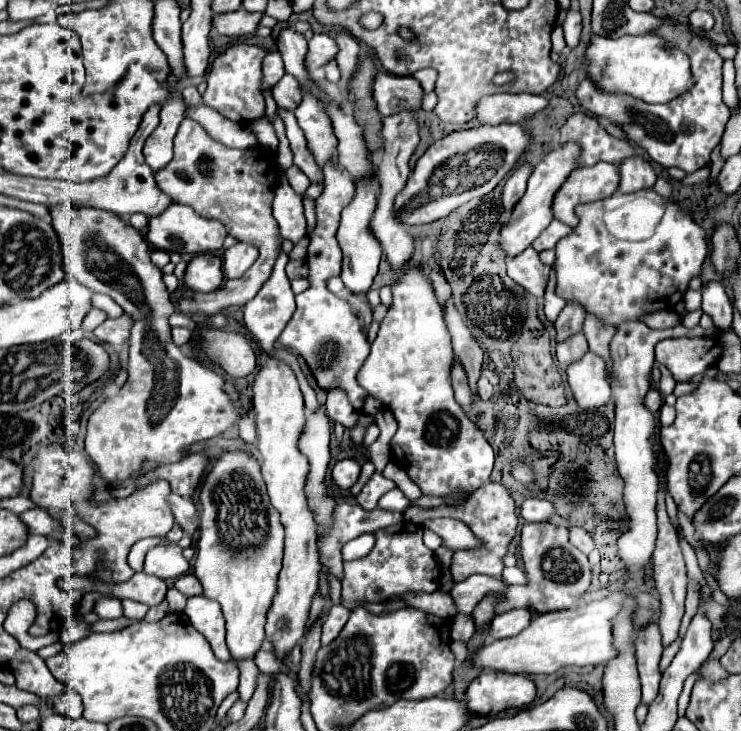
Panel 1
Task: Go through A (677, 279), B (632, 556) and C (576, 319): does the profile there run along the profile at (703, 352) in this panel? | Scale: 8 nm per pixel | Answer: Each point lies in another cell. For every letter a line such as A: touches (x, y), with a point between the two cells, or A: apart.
A: apart
B: touches (678, 336)
C: apart

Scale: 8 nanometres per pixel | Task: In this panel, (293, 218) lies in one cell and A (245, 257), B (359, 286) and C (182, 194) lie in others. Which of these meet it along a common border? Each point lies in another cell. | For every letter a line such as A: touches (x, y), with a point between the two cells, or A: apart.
A: apart
B: apart
C: touches (272, 207)

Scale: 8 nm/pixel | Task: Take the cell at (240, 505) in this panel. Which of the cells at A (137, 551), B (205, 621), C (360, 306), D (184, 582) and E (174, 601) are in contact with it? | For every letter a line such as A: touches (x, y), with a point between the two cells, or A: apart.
A: apart
B: touches (224, 622)
C: apart
D: touches (198, 582)
E: apart

